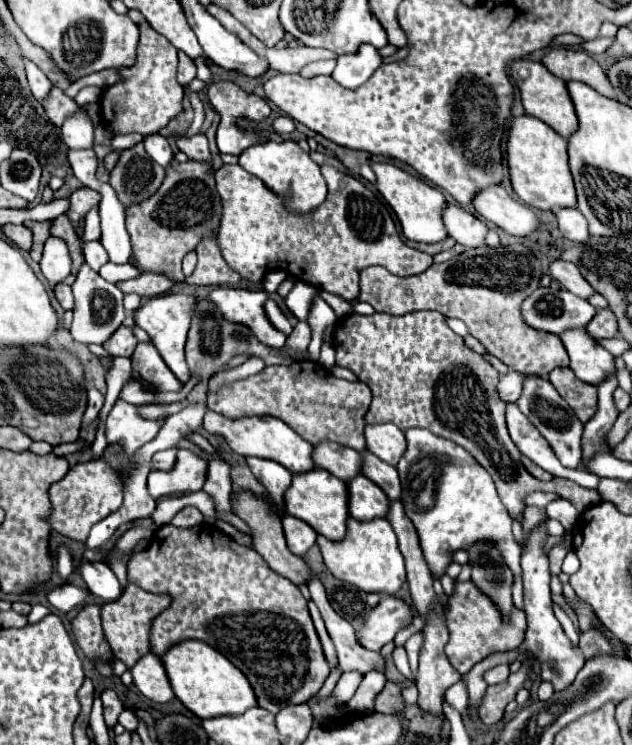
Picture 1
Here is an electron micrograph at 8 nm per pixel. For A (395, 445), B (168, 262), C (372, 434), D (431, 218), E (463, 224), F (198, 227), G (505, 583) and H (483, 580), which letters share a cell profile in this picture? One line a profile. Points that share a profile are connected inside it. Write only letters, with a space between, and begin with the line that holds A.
A C
B F
D
E
G H

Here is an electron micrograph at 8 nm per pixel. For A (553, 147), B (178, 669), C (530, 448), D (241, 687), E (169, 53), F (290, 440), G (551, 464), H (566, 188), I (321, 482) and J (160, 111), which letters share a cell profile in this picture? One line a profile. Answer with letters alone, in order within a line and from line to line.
A H
B D
C G
E J
F
I

